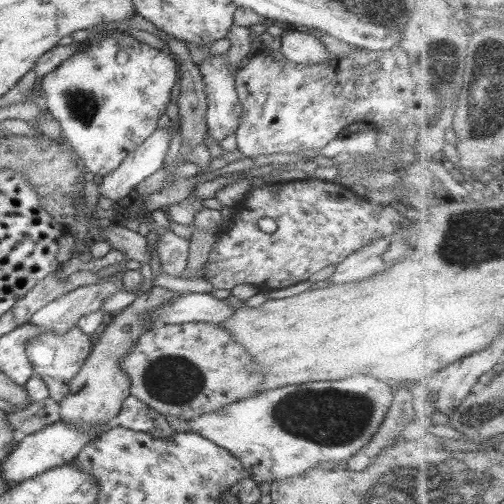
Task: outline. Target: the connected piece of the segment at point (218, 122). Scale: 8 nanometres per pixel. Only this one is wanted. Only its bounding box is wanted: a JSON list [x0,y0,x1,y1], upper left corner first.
[198,55,241,144]

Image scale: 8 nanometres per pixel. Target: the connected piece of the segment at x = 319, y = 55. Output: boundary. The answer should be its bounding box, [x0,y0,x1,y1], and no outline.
[279,31,332,65]

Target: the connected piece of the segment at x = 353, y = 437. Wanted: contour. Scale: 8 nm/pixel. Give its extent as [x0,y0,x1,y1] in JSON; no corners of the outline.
[187,376,395,483]

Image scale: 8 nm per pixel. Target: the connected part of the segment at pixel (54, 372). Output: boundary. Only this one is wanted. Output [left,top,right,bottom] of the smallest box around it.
[24,326,92,403]

